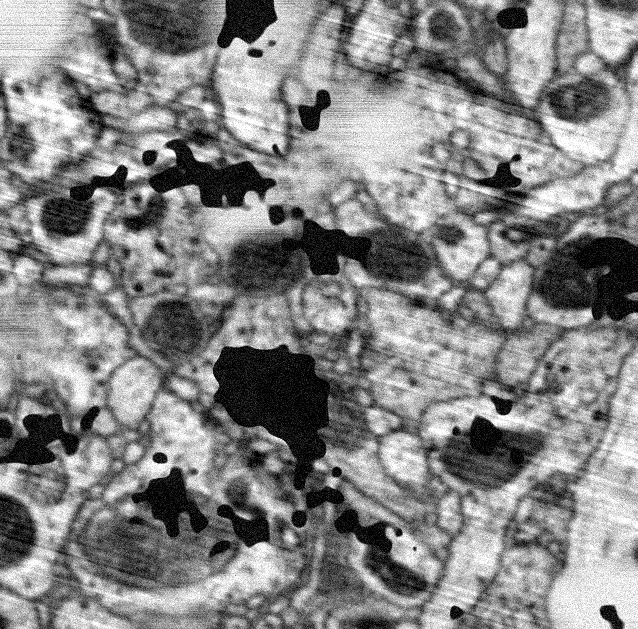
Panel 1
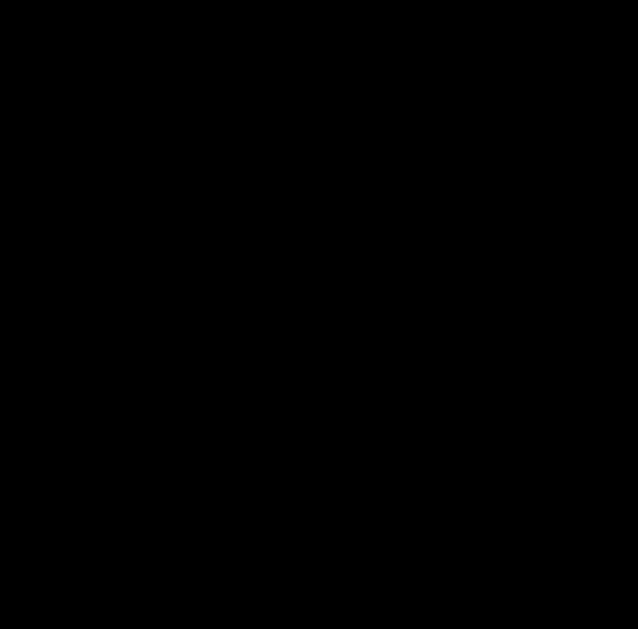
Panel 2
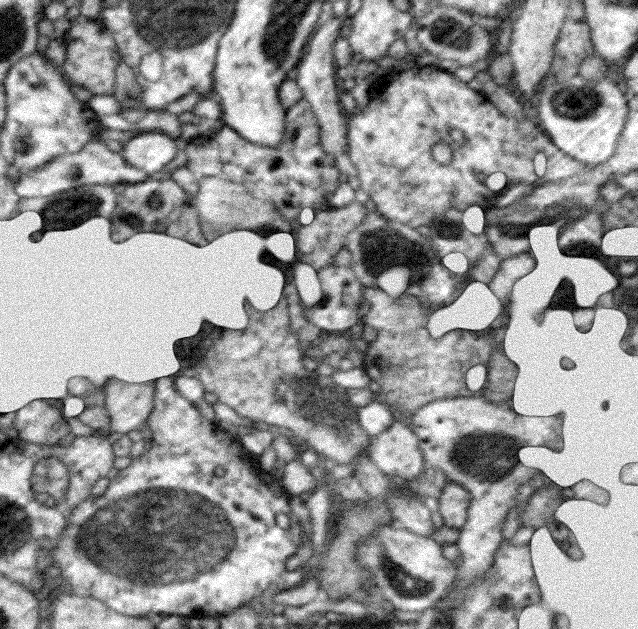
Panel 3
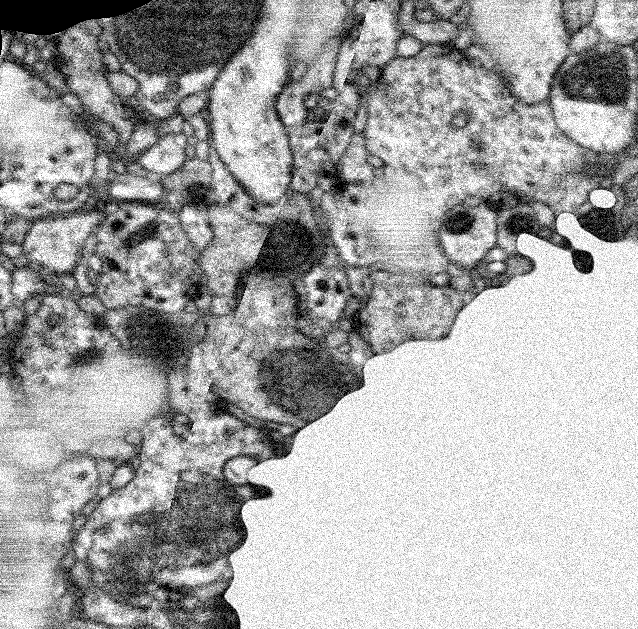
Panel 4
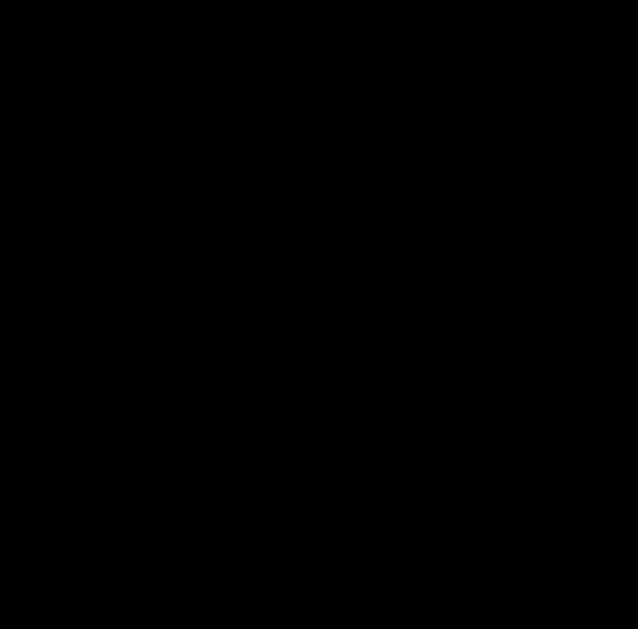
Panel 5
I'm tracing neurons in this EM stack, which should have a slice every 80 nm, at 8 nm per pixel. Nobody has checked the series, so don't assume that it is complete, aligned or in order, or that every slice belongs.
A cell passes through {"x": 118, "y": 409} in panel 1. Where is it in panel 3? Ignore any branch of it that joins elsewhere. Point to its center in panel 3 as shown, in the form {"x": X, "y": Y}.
{"x": 131, "y": 397}

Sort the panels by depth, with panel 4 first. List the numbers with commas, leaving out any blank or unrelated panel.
4, 1, 3

